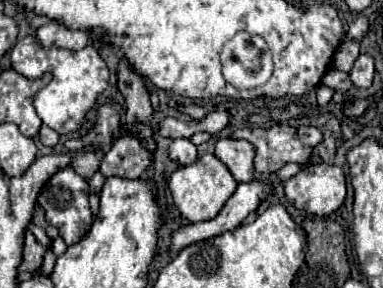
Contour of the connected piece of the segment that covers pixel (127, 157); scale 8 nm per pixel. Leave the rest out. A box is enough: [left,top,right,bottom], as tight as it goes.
[100,135,154,179]

